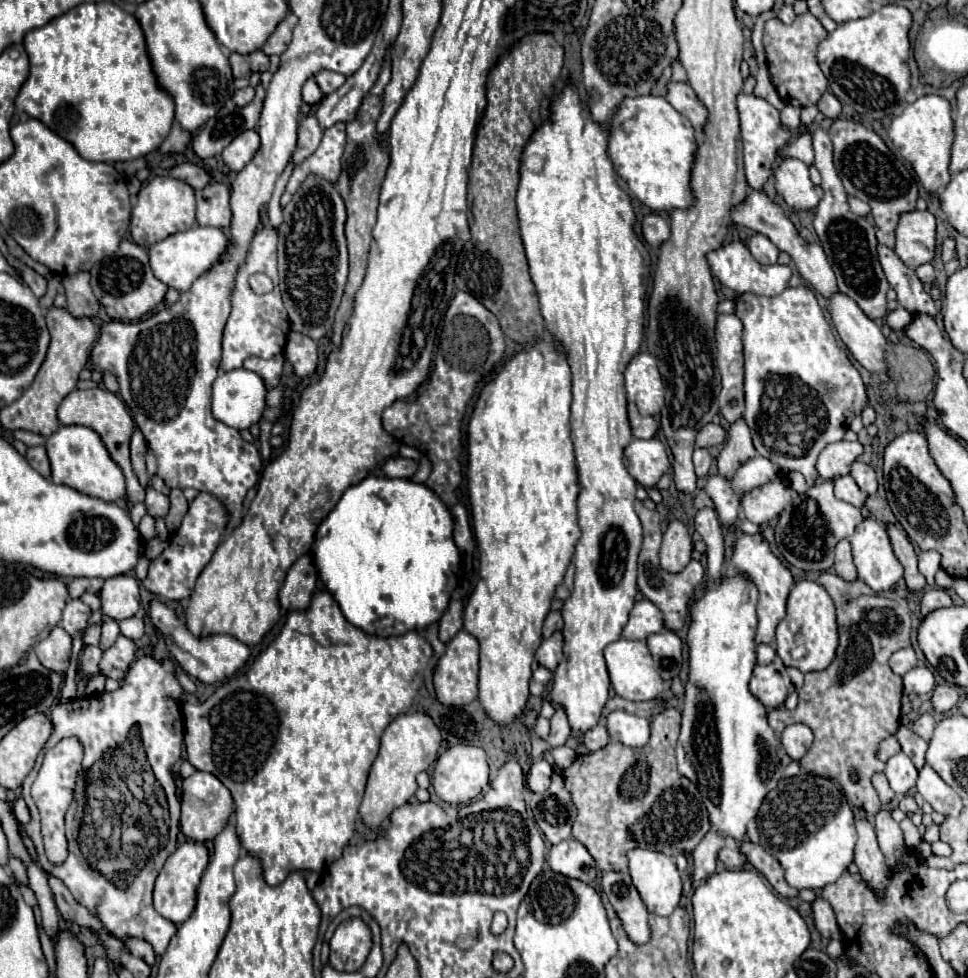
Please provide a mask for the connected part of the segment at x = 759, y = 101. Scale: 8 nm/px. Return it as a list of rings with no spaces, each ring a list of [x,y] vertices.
[[[739,94],[737,108],[741,116],[741,138],[743,138],[743,152],[745,152],[747,184],[755,190],[761,190],[765,182],[769,180],[769,176],[773,174],[777,150],[783,148],[791,140],[791,134],[781,130],[779,112],[763,98],[757,98],[753,94]]]

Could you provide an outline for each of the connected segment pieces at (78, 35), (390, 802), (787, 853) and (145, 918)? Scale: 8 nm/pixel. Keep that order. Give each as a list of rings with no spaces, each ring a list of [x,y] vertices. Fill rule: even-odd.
[[[83,2],[69,12],[57,16],[43,28],[35,28],[25,36],[31,72],[15,99],[18,110],[41,120],[57,136],[73,144],[73,148],[93,162],[125,162],[147,156],[167,138],[175,104],[167,90],[157,82],[147,54],[147,44],[137,18],[123,8],[103,2]]]
[[[421,712],[401,714],[385,728],[381,738],[381,750],[369,772],[365,796],[359,806],[359,814],[365,826],[379,828],[395,808],[409,802],[409,798],[417,792],[415,776],[435,762],[439,746],[441,746],[441,734],[437,726],[427,714]]]
[[[807,772],[783,778],[779,786],[765,796],[757,812],[757,828],[761,834],[759,844],[779,860],[787,884],[797,890],[821,890],[833,884],[853,862],[857,842],[855,816],[839,784],[833,780]]]
[[[141,656],[141,658],[137,658],[131,666],[129,666],[129,672],[125,674],[125,678],[121,680],[121,686],[119,686],[119,690],[115,690],[115,692],[103,692],[103,694],[93,694],[93,696],[85,696],[85,698],[75,698],[75,700],[71,700],[71,702],[67,702],[67,704],[57,704],[55,708],[53,708],[53,712],[51,712],[51,722],[53,722],[53,734],[51,734],[51,738],[47,740],[47,744],[43,748],[43,754],[39,754],[39,758],[37,758],[37,764],[35,764],[35,768],[31,770],[31,774],[25,778],[25,782],[23,782],[23,800],[27,802],[27,806],[29,806],[29,812],[31,812],[31,820],[29,820],[29,824],[25,824],[23,826],[23,830],[25,830],[25,834],[31,838],[31,842],[35,844],[35,852],[37,852],[37,862],[41,864],[41,868],[43,868],[43,872],[47,872],[47,874],[51,874],[51,876],[55,876],[55,878],[59,878],[67,888],[69,888],[69,892],[75,896],[75,900],[79,902],[79,904],[83,904],[91,914],[95,914],[97,918],[101,918],[101,922],[105,924],[105,928],[113,934],[113,936],[117,936],[117,938],[121,938],[121,940],[125,940],[125,938],[129,938],[129,936],[137,936],[137,938],[141,938],[141,940],[149,940],[149,944],[153,946],[153,950],[155,950],[155,954],[157,956],[161,956],[165,950],[167,950],[167,944],[169,944],[169,940],[171,940],[171,936],[177,932],[177,926],[173,924],[173,922],[169,922],[169,920],[165,920],[161,914],[157,914],[155,912],[155,908],[153,908],[153,884],[155,884],[155,878],[157,878],[157,874],[159,874],[159,870],[163,868],[163,864],[165,864],[165,860],[173,854],[173,850],[175,850],[175,838],[177,838],[177,832],[179,832],[179,798],[177,798],[177,788],[175,788],[175,782],[173,782],[173,776],[171,776],[171,766],[179,760],[179,756],[181,756],[181,744],[183,744],[184,738],[184,719],[181,716],[181,708],[179,708],[179,704],[175,704],[175,698],[179,698],[181,696],[181,686],[179,686],[179,682],[177,682],[177,678],[175,678],[175,670],[173,670],[173,664],[171,664],[171,670],[169,670],[169,662],[157,662],[157,660],[153,660],[151,656]],[[65,736],[77,736],[79,740],[81,740],[81,744],[83,744],[83,748],[85,748],[85,758],[83,758],[83,772],[81,772],[81,776],[83,776],[83,782],[85,782],[85,788],[83,788],[83,792],[85,792],[85,798],[79,798],[81,796],[81,792],[77,792],[77,802],[81,802],[81,806],[83,806],[83,810],[81,810],[81,806],[77,806],[77,802],[73,802],[73,808],[67,812],[67,838],[69,838],[69,858],[65,860],[65,864],[61,864],[61,866],[53,866],[49,860],[47,860],[47,856],[45,856],[45,852],[43,852],[43,840],[41,840],[41,828],[39,828],[39,812],[37,812],[37,806],[33,804],[33,798],[31,798],[31,784],[33,784],[33,780],[35,780],[35,776],[37,776],[37,770],[39,770],[39,766],[41,766],[41,756],[45,755],[45,750],[49,748],[49,746],[55,746],[61,738],[65,738]]]

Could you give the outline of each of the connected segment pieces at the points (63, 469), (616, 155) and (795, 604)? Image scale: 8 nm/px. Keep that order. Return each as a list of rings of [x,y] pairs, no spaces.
[[[59,426],[59,430],[47,438],[45,448],[51,462],[51,480],[55,484],[75,488],[81,494],[99,498],[103,502],[117,502],[125,496],[125,476],[111,460],[95,430],[87,426]]]
[[[637,96],[621,102],[615,118],[611,120],[611,138],[609,138],[609,156],[613,160],[615,172],[627,182],[627,190],[631,196],[641,200],[653,212],[671,212],[671,210],[687,210],[693,208],[693,192],[691,192],[691,168],[695,164],[697,154],[697,138],[691,122],[681,116],[665,98],[661,96]]]
[[[799,580],[787,598],[787,616],[777,626],[777,656],[785,666],[799,668],[805,672],[823,670],[835,658],[835,650],[839,644],[837,636],[837,620],[835,620],[835,604],[827,590],[811,580]]]

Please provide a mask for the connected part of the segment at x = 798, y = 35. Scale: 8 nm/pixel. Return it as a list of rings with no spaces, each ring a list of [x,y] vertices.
[[[811,12],[797,16],[791,26],[781,24],[777,18],[765,24],[763,44],[767,52],[767,66],[769,66],[771,80],[783,102],[797,104],[797,106],[811,106],[811,104],[817,104],[821,94],[827,90],[827,78],[821,72],[815,56],[817,46],[825,36],[827,36],[827,30]]]

